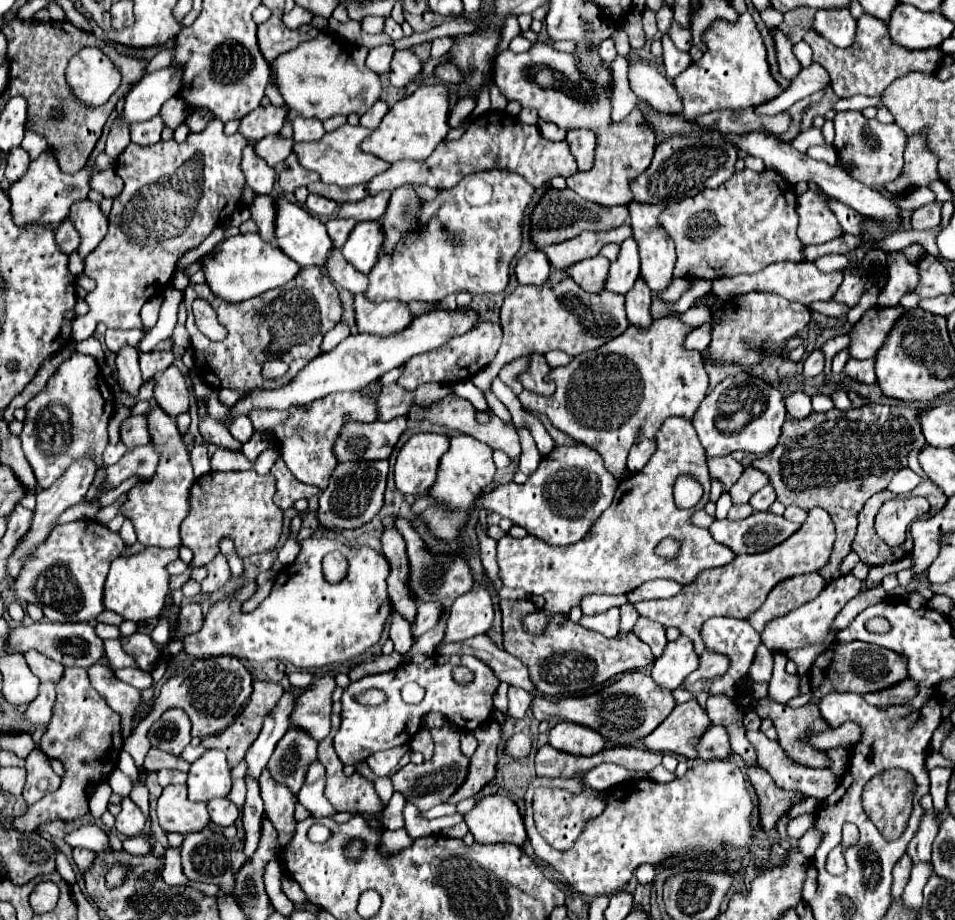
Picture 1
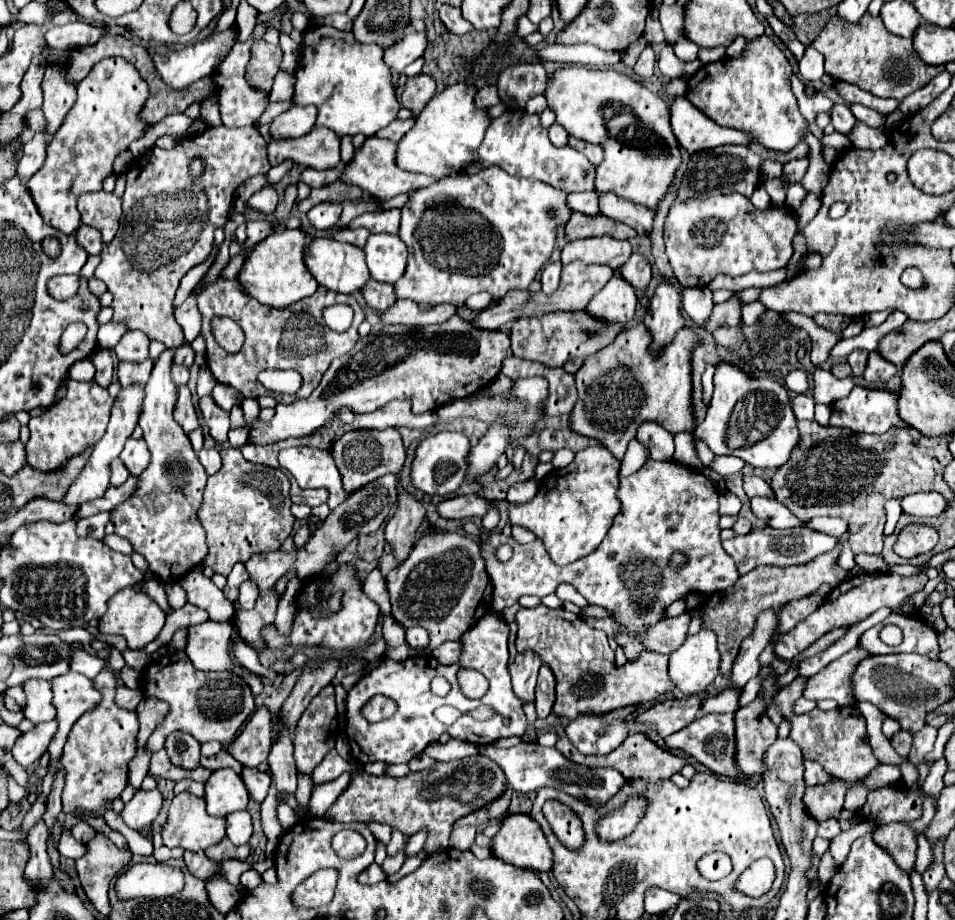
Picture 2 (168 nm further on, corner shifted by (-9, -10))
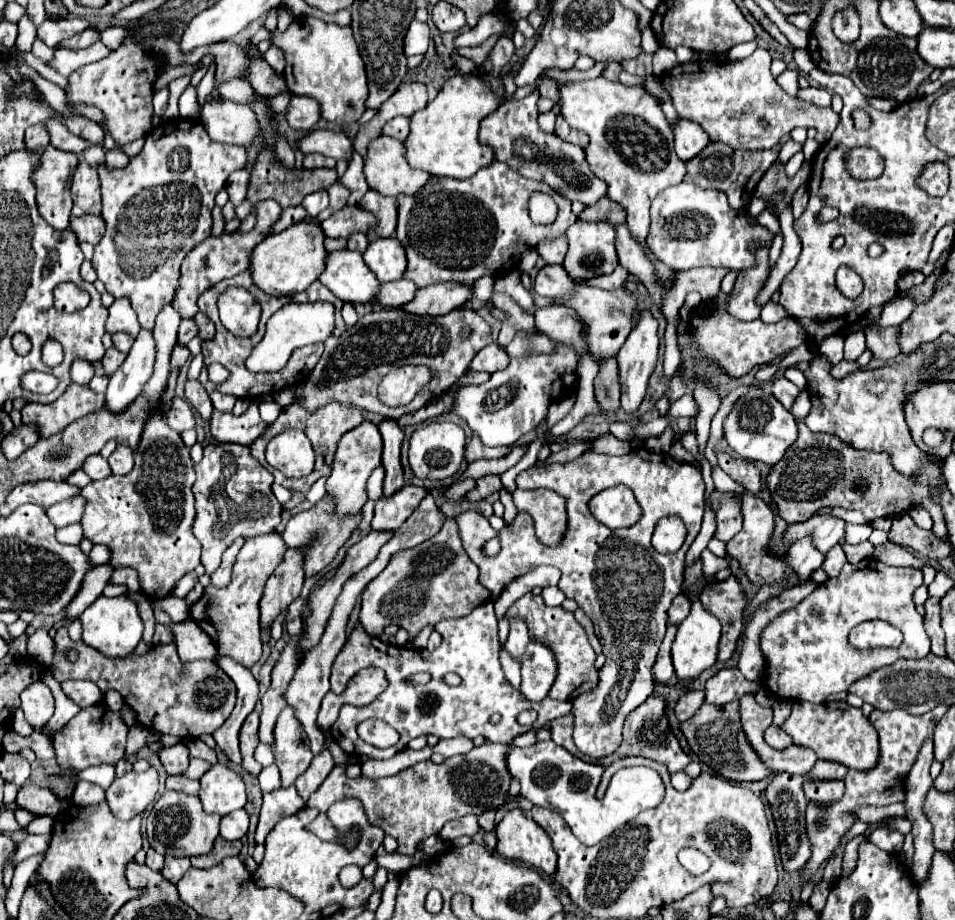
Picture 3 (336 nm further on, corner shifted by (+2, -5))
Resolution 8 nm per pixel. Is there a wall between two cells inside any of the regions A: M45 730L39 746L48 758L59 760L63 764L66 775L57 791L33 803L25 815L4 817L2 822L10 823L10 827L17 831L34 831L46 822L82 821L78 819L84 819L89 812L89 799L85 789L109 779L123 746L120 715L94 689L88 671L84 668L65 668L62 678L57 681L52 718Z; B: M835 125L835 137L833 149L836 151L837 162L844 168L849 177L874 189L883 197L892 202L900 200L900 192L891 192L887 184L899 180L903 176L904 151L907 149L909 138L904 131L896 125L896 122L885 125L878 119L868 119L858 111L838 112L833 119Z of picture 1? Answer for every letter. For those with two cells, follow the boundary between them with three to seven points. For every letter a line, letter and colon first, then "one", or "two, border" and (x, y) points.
A: one
B: one

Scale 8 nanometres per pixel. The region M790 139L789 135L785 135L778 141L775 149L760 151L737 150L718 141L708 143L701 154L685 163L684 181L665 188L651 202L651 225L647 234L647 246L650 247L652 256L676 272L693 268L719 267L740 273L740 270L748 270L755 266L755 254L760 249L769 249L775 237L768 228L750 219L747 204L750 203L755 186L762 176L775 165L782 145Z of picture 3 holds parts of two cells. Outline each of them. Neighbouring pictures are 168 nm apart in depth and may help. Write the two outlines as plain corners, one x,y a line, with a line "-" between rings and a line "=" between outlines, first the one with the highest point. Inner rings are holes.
785,135
784,138
778,141
775,149
762,149
760,151
737,150
722,142
710,142
702,150
701,154
696,155
685,163
686,174
684,181
695,184
695,186
699,186
702,189
715,189
725,192
731,208
740,210
750,203
755,186
757,186
768,169
775,165
782,145
790,139
789,135
=
686,181
659,192
651,202
650,214
651,225
647,234
647,246
650,247
653,257
676,272
693,268
719,267
740,273
740,270
748,270
755,266
755,254
760,249
769,249
775,238
768,228
750,219
747,207
740,210
731,208
725,192
702,189

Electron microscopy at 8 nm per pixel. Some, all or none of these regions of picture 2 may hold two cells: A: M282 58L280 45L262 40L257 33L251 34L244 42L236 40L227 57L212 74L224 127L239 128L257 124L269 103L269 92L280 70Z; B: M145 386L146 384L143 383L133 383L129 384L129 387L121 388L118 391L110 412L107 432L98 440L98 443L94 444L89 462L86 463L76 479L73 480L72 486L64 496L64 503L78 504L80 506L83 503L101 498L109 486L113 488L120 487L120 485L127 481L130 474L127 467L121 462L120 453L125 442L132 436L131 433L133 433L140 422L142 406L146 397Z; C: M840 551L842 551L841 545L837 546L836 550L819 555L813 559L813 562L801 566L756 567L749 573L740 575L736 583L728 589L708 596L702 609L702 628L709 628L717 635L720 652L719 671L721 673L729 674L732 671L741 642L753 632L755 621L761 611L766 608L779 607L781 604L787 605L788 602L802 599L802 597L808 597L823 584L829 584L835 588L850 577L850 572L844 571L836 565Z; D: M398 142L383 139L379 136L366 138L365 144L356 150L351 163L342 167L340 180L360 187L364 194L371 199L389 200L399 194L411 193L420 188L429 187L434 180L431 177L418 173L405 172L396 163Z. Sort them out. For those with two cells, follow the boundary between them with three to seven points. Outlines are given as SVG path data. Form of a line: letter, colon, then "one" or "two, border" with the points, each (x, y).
A: two, border (257, 35), (249, 48), (249, 57), (244, 69), (244, 79), (253, 89), (268, 92)
B: two, border (119, 458), (116, 457), (108, 465), (109, 485)
C: one
D: one

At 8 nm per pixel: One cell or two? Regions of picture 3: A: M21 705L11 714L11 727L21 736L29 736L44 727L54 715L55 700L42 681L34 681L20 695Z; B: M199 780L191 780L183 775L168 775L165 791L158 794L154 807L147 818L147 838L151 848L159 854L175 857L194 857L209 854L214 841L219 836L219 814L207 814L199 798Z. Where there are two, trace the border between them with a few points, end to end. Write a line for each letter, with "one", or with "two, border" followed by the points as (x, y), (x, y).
A: two, border (20, 705), (26, 721), (35, 730)
B: two, border (165, 789), (176, 789), (198, 795)

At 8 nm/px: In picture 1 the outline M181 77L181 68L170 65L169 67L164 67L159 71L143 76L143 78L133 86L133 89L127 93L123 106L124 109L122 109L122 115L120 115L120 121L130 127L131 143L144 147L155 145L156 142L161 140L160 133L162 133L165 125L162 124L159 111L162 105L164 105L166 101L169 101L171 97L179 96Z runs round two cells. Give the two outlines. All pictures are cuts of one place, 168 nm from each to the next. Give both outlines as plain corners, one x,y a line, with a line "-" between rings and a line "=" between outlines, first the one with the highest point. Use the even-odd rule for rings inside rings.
174,65
164,67
159,71
143,76
143,78
133,86
133,89
127,93
127,96
125,96
124,109
122,109
120,121
131,128
131,125
133,124
146,122
159,116
162,105
164,105
166,101
169,101
171,97
179,96
181,77
181,68
=
160,116
146,122
131,125
129,129
131,143
140,145
140,147
155,145
156,142
161,140
160,133
162,133
164,126

